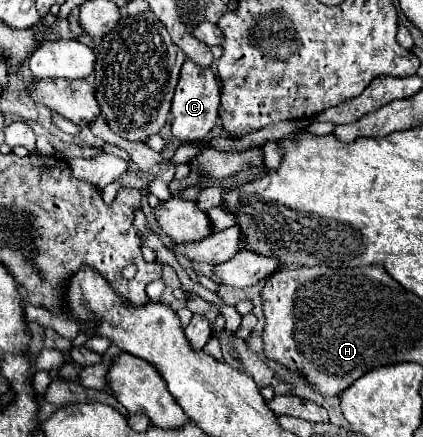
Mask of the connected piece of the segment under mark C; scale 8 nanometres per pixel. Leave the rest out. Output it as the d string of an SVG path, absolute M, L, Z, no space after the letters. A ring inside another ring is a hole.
M186 60L180 70L180 80L176 86L176 94L172 100L172 132L176 138L184 142L200 142L212 130L218 120L218 106L220 106L220 86L212 72L212 68L200 68Z

